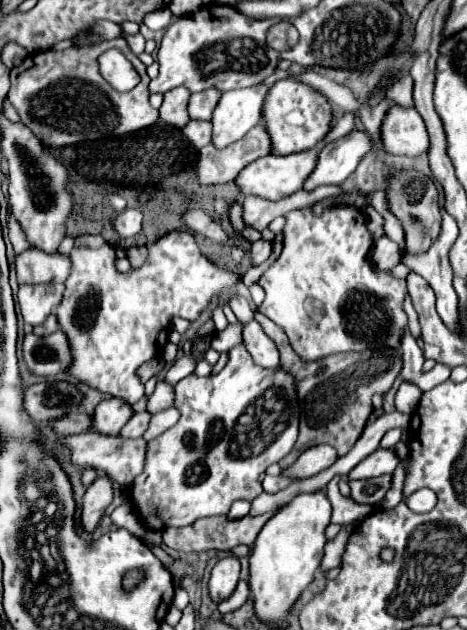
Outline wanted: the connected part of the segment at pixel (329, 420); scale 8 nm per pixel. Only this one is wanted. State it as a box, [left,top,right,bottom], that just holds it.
[255,313,403,469]

